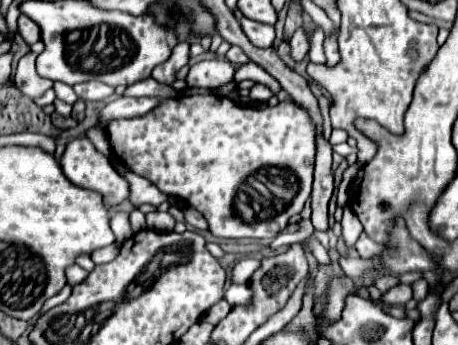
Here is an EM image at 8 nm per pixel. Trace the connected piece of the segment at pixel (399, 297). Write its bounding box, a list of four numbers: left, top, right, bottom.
[381,284,411,306]

